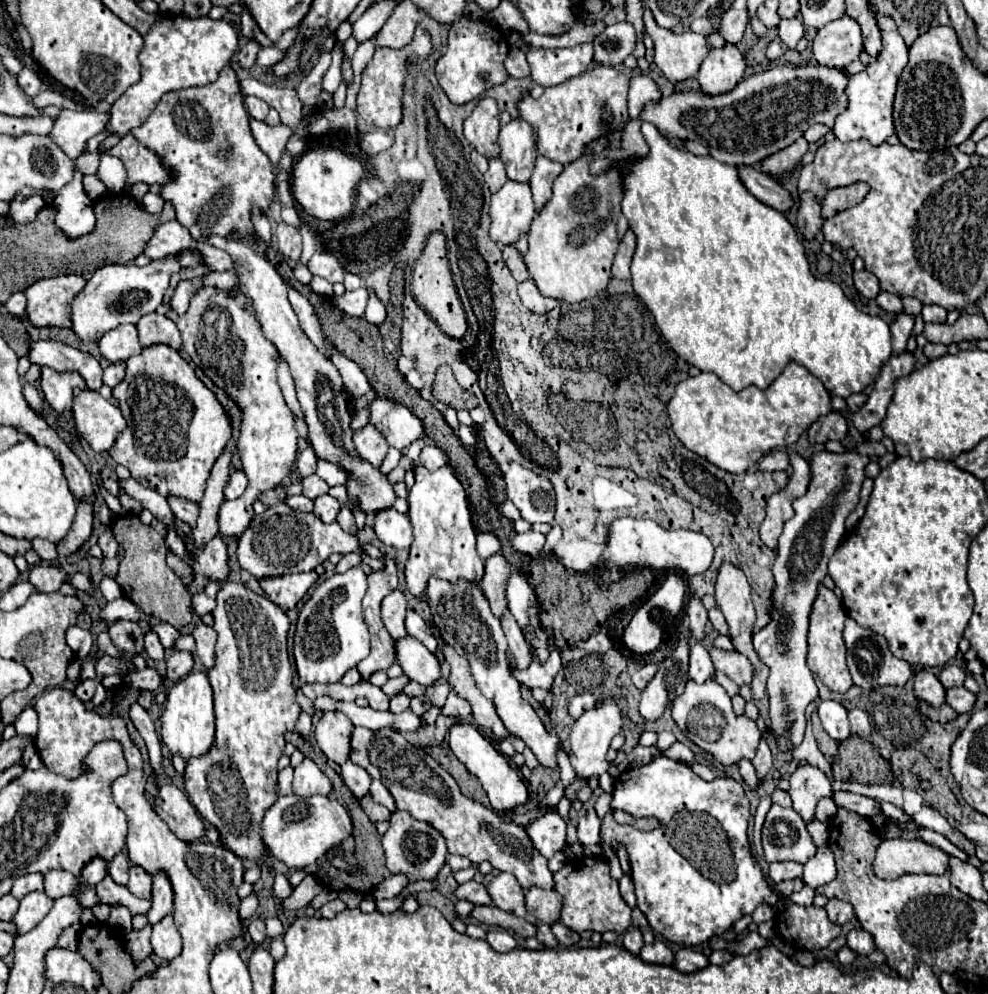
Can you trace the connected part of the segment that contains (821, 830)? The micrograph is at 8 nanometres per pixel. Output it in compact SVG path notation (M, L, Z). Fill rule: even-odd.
M815 817L815 819L811 819L811 821L807 823L807 827L809 827L809 833L813 835L813 841L817 843L817 847L827 843L827 839L829 839L829 829L827 829L825 823L821 823L821 821Z

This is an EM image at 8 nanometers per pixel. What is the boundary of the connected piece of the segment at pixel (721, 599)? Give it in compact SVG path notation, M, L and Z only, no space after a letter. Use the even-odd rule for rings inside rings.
M723 563L721 569L719 569L719 575L717 575L717 583L715 583L715 599L717 599L717 605L719 609L723 611L727 623L729 623L729 629L731 629L731 641L735 645L735 649L739 653L743 653L751 665L753 665L753 681L751 681L751 689L753 689L753 699L761 699L765 697L765 681L767 681L767 675L769 675L769 669L759 663L759 657L751 645L751 635L753 635L753 623L755 623L755 611L753 611L753 603L751 603L751 595L749 595L749 583L747 583L747 577L745 573L731 565L731 563Z

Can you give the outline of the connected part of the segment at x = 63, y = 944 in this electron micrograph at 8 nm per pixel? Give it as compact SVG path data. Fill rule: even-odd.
M73 925L73 927L65 929L65 931L61 933L61 939L59 939L57 947L75 951L75 949L77 949L77 931L81 931L81 927L83 927L83 925Z

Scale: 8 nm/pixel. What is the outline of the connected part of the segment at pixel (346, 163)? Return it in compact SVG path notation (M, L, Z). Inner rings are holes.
M311 147L293 165L291 193L293 193L293 199L301 205L301 209L307 215L325 219L325 221L339 221L353 213L353 195L359 181L365 175L367 171L357 157L351 157L341 149Z

